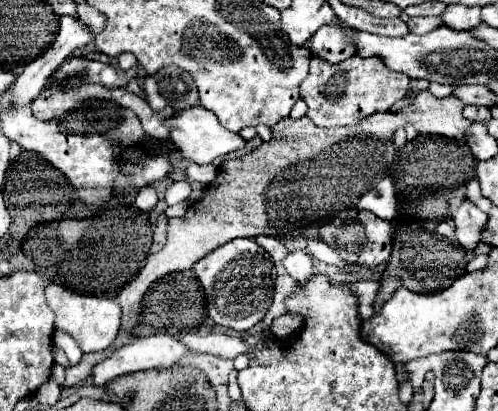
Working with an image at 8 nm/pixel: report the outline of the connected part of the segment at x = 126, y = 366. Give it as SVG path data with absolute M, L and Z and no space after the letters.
M151 335L139 337L131 343L123 345L115 351L115 355L103 359L93 369L93 383L103 387L115 377L145 371L145 369L159 369L159 367L173 367L179 365L179 359L187 355L191 349L183 345L179 339L171 335Z

